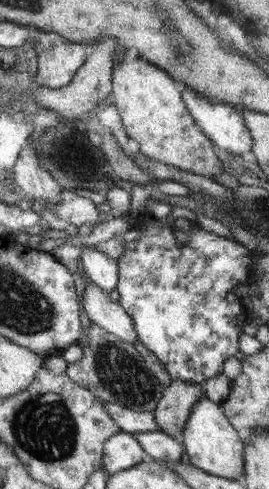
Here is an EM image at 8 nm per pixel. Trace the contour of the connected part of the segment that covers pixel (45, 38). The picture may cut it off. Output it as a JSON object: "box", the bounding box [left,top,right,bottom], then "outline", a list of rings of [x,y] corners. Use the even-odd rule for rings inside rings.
{"box":[33,28,85,90],"outline":[[[36,28],[34,32],[33,48],[38,57],[36,85],[54,90],[68,87],[85,63],[84,44],[70,42],[55,32]]]}

